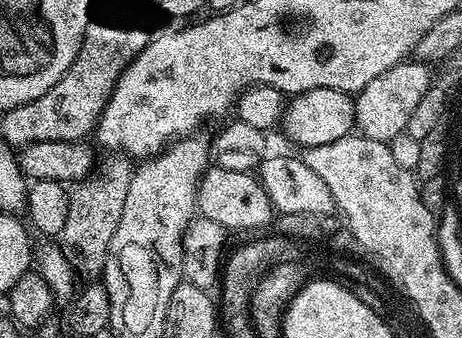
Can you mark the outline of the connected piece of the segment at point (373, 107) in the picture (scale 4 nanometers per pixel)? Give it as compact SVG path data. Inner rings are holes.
M405 61L386 69L386 73L378 73L370 85L355 92L356 126L355 130L374 141L391 143L394 137L405 134L408 130L410 113L414 113L418 101L433 86L434 79L429 64L419 61Z

